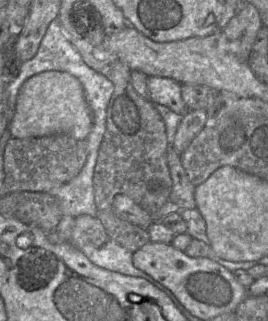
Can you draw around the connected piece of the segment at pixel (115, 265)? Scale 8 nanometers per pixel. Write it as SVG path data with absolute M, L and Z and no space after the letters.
M111 239L100 248L84 250L82 253L100 268L127 276L144 278L164 291L165 286L133 265L133 252Z

